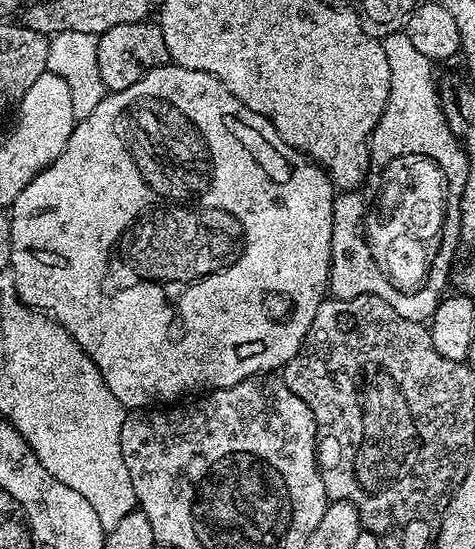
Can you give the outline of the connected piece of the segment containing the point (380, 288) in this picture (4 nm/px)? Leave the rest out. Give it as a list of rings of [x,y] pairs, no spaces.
[[[362,187],[345,189],[333,201],[333,228],[331,229],[331,261],[329,262],[328,285],[332,298],[350,299],[360,295],[374,295],[383,301],[387,301],[387,305],[391,305],[391,309],[395,309],[395,313],[399,313],[399,317],[407,317],[416,323],[432,319],[438,303],[441,302],[446,294],[445,283],[447,287],[451,279],[451,257],[456,253],[457,247],[459,248],[458,240],[454,238],[454,228],[450,226],[447,229],[443,229],[443,235],[441,235],[443,241],[441,241],[441,249],[439,249],[437,273],[431,277],[429,289],[425,293],[421,293],[421,295],[407,295],[405,287],[395,285],[395,291],[393,291],[381,277],[367,277],[367,273],[363,273],[363,261],[355,261],[355,254],[358,248],[359,195],[363,195]]]

